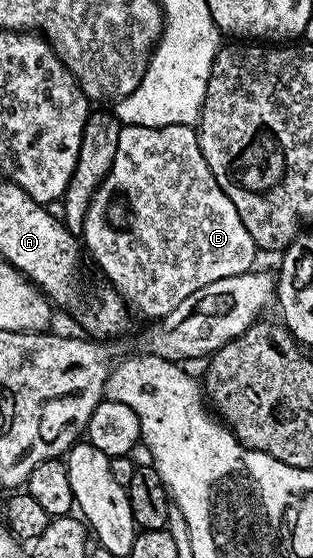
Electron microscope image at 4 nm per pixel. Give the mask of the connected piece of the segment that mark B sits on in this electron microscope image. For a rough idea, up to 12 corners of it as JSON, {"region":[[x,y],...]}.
{"region":[[182,124],[121,127],[82,238],[135,313],[257,265]]}

